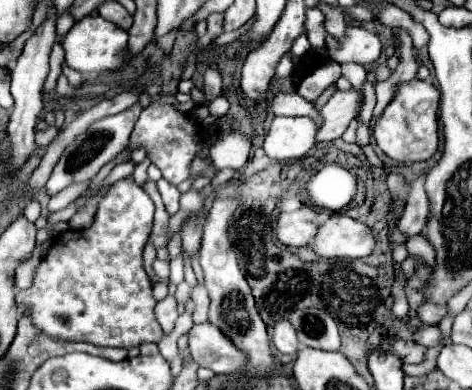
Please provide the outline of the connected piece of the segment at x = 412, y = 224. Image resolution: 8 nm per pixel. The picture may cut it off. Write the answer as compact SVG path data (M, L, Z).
M419 177L411 183L409 187L409 197L403 209L403 215L397 221L397 231L401 235L405 235L407 239L411 239L413 235L421 233L425 223L427 223L427 215L429 215L429 201L425 195L425 177Z

